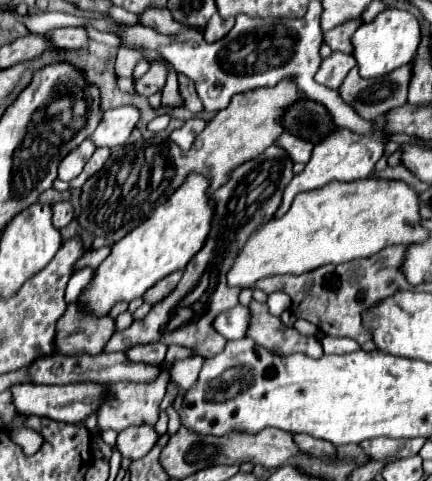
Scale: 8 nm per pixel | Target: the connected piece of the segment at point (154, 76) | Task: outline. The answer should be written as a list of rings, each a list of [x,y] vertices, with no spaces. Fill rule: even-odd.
[[[152,63],[150,71],[146,75],[142,75],[140,79],[134,79],[134,89],[138,95],[150,97],[152,93],[156,93],[158,89],[164,87],[166,83],[166,67],[162,63]]]

